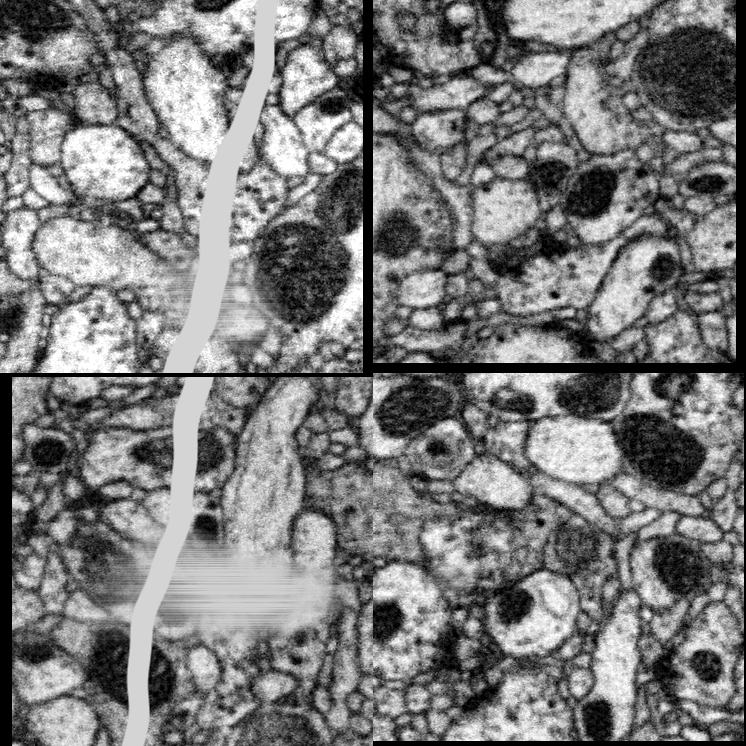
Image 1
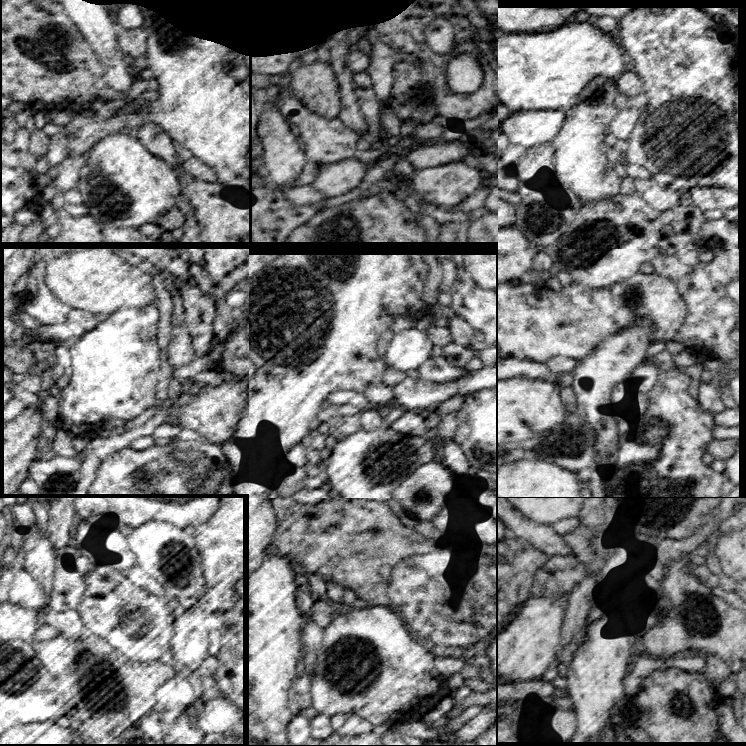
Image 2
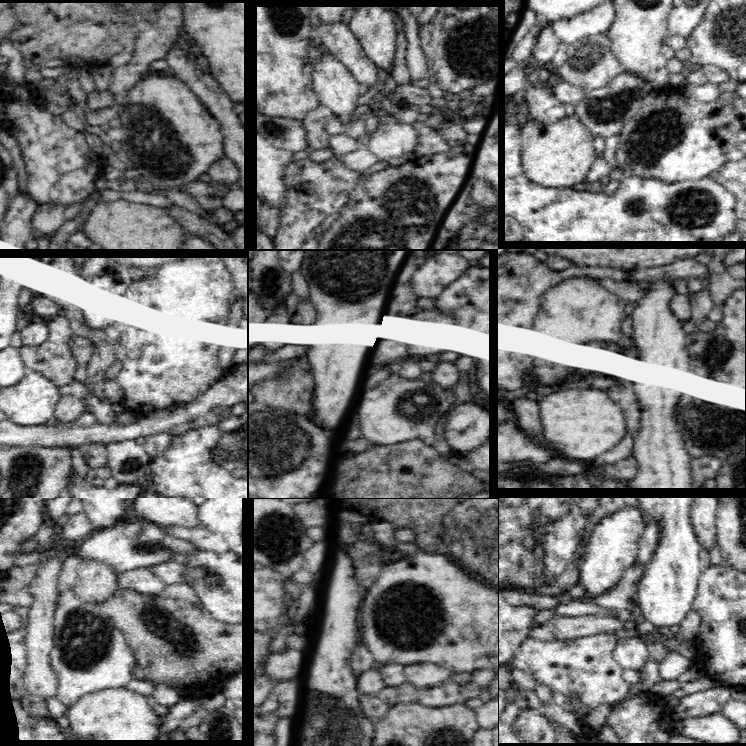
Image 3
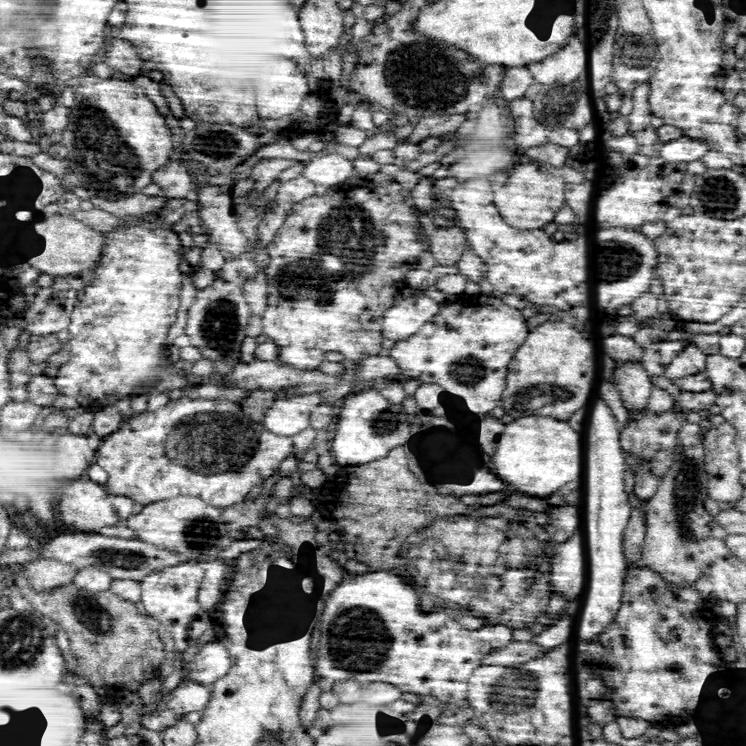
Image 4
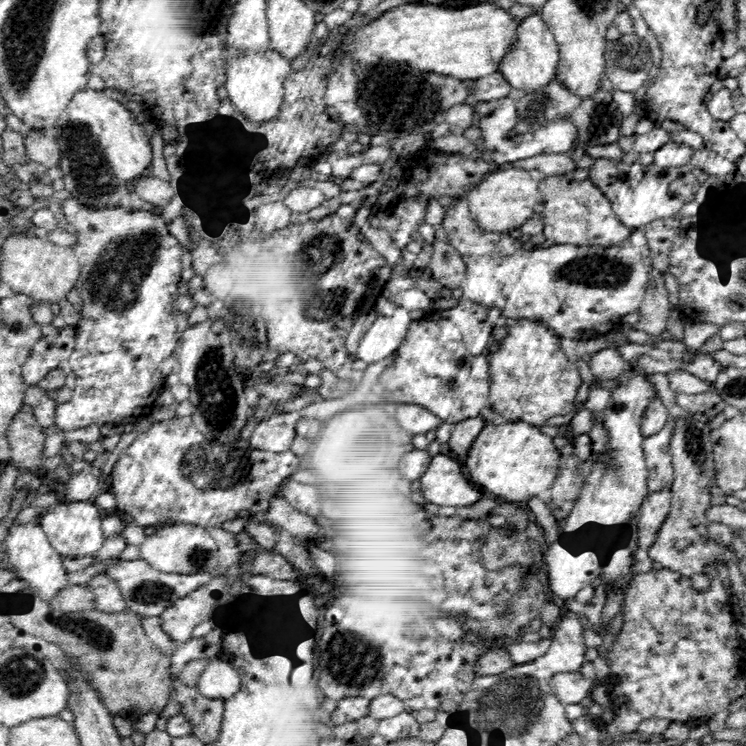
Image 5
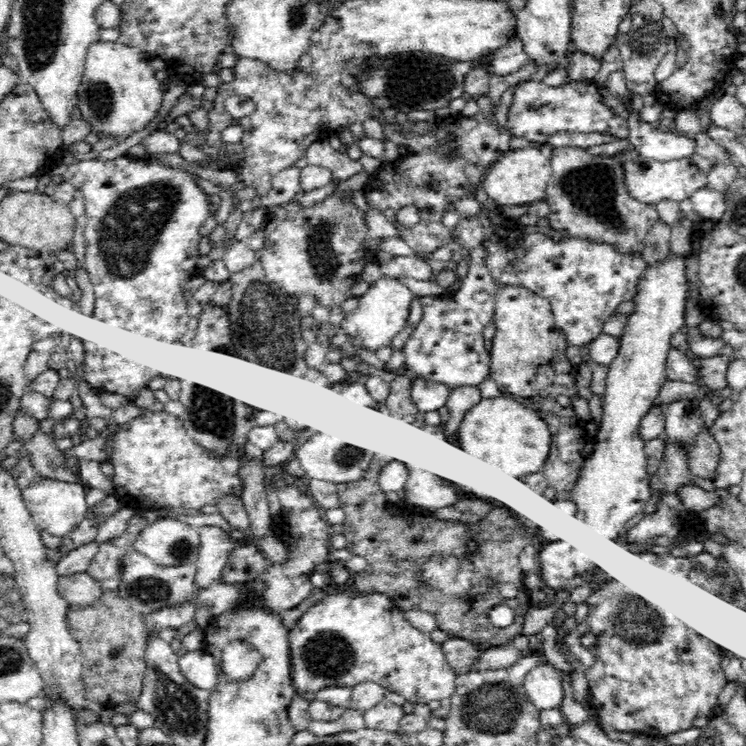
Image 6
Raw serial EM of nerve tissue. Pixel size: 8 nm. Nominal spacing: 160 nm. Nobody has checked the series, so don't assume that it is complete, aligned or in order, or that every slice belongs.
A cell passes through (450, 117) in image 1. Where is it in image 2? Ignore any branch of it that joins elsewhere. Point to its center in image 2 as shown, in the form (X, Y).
(450, 185)

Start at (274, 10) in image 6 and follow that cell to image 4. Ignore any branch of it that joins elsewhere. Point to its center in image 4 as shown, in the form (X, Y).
(281, 83)

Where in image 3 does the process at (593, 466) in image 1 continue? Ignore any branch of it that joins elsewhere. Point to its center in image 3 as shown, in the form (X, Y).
(584, 424)

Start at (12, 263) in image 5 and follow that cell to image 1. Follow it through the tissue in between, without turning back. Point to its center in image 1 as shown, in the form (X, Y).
(89, 252)

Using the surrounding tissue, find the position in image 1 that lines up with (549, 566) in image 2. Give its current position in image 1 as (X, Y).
(566, 525)

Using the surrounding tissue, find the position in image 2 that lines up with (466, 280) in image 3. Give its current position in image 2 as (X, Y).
(423, 362)

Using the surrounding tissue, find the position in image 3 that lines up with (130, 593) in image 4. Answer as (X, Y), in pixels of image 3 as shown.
(192, 586)

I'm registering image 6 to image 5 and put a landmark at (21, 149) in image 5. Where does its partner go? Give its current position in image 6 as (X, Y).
(36, 110)

